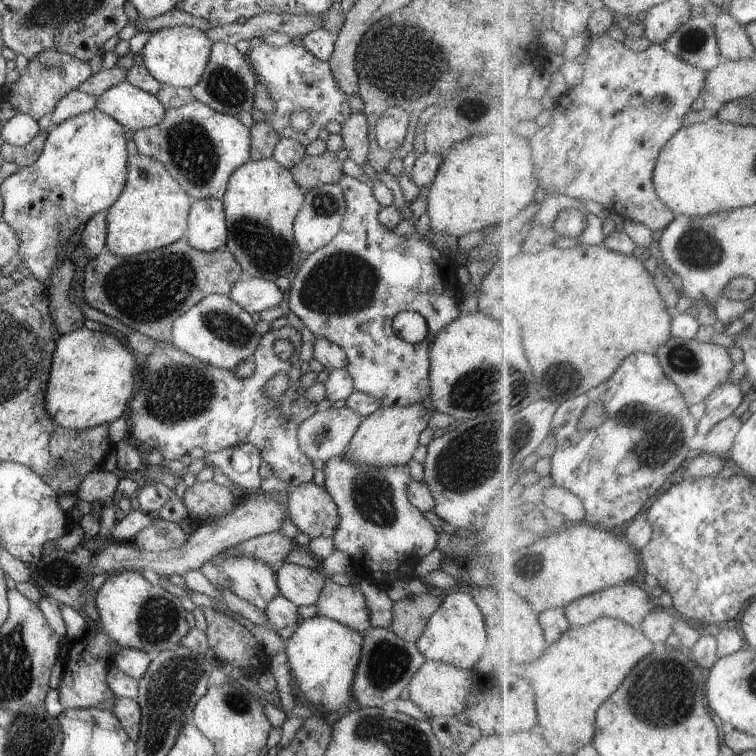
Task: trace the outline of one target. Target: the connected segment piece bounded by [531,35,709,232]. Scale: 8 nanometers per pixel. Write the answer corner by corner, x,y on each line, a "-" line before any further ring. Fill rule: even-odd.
611,35
591,37
584,69
584,80
562,95
562,100
555,105
554,118
550,124
531,135
541,182
538,201
544,195
552,193
566,194
571,203
580,199
584,202
594,199
607,204
611,211
616,211
626,220
640,221
654,232
666,230
678,214
659,195
655,185
655,172
663,150
680,129
684,128
682,126
686,114
692,110
702,92
705,92
709,72
670,52
664,43
653,43
648,50
638,52

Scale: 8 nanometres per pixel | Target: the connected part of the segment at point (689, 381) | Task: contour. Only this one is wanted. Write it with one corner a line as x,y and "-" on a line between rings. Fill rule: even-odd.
672,337
660,350
658,356
672,380
679,384
682,392
688,396
690,404
706,402
708,397
720,385
730,383
732,372
736,368
730,347
720,344
705,343
700,339

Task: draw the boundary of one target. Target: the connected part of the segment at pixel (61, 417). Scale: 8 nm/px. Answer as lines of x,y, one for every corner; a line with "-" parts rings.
85,326
82,328
76,329
74,332
61,334
56,341
54,349
54,360
52,360
52,368
50,369
49,381
46,385
45,392
45,407
49,412
49,415
52,417
52,420
62,428
65,429
89,429
94,428
98,425
107,424
109,425
114,420
119,419
122,416
126,416
128,412
129,402
135,394
135,391
138,388
139,378
141,377
141,368
142,362
141,358
135,358
133,356
134,352
130,348
124,345
123,341
120,341
112,332
102,332
102,331
93,331
87,329

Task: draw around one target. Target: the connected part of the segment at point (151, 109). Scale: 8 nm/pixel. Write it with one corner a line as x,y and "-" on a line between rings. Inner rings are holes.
124,81
97,95
97,106
132,132
156,126
165,117
164,105
156,95

